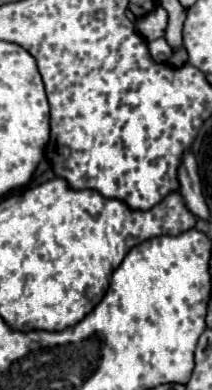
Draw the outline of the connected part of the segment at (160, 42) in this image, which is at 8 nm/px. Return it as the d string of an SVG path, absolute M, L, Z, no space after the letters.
M155 39L155 41L151 41L151 43L149 43L149 51L151 51L153 59L159 61L159 63L167 61L167 59L173 55L173 49L171 49L171 45L169 45L165 39Z

